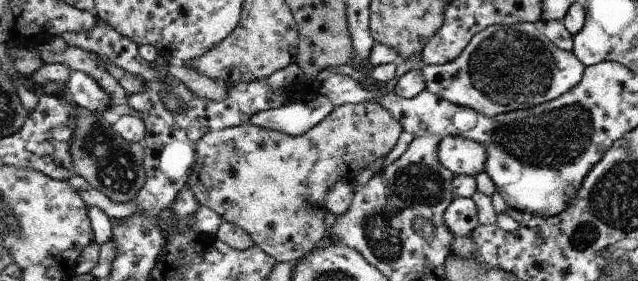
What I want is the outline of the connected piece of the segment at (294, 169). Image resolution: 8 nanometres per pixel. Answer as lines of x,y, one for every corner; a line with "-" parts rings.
370,101
366,103
345,103
339,105
333,109
333,112
329,116
326,116
321,122
318,122
311,130
307,130
305,134
297,136
287,136
287,134
277,132
277,130
267,130
251,123
242,123
239,126
207,132
196,142
196,159
191,174
187,179
186,186
193,191
193,196
197,199
201,207
205,206
210,208
215,214
223,218
225,222
232,222
234,225
240,226
249,234
254,244
259,246
265,254
269,254
273,260
277,260
278,263
291,263
309,254
317,247
319,240
322,240
327,235
327,228
325,228
323,221
328,210
325,207
325,196
329,194
329,190
337,182
352,182
355,176
375,163
378,158
386,157
393,150
393,146
397,144
397,139
403,131
400,122
397,122
397,119
393,118
392,114
389,114
381,104

